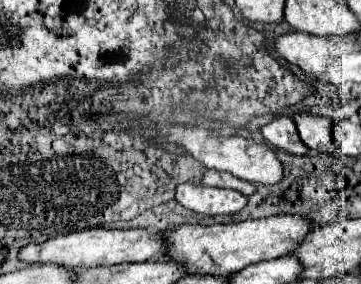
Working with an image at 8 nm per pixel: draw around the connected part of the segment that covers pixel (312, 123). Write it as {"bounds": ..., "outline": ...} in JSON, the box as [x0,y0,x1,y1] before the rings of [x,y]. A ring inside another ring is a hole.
{"bounds":[294,114,336,154],"outline":[[[294,114],[294,122],[298,128],[298,134],[302,142],[312,150],[312,152],[326,152],[334,154],[336,146],[332,140],[332,122],[324,116],[316,114]]]}

